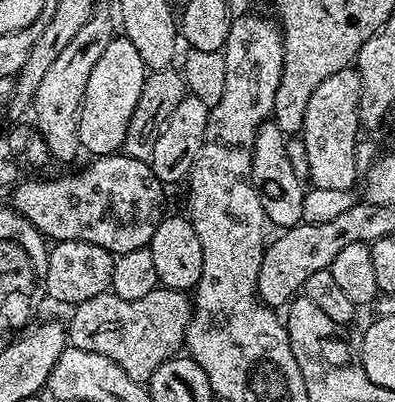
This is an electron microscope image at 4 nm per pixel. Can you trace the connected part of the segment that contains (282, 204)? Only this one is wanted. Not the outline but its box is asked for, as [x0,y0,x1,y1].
[250,121,307,229]

